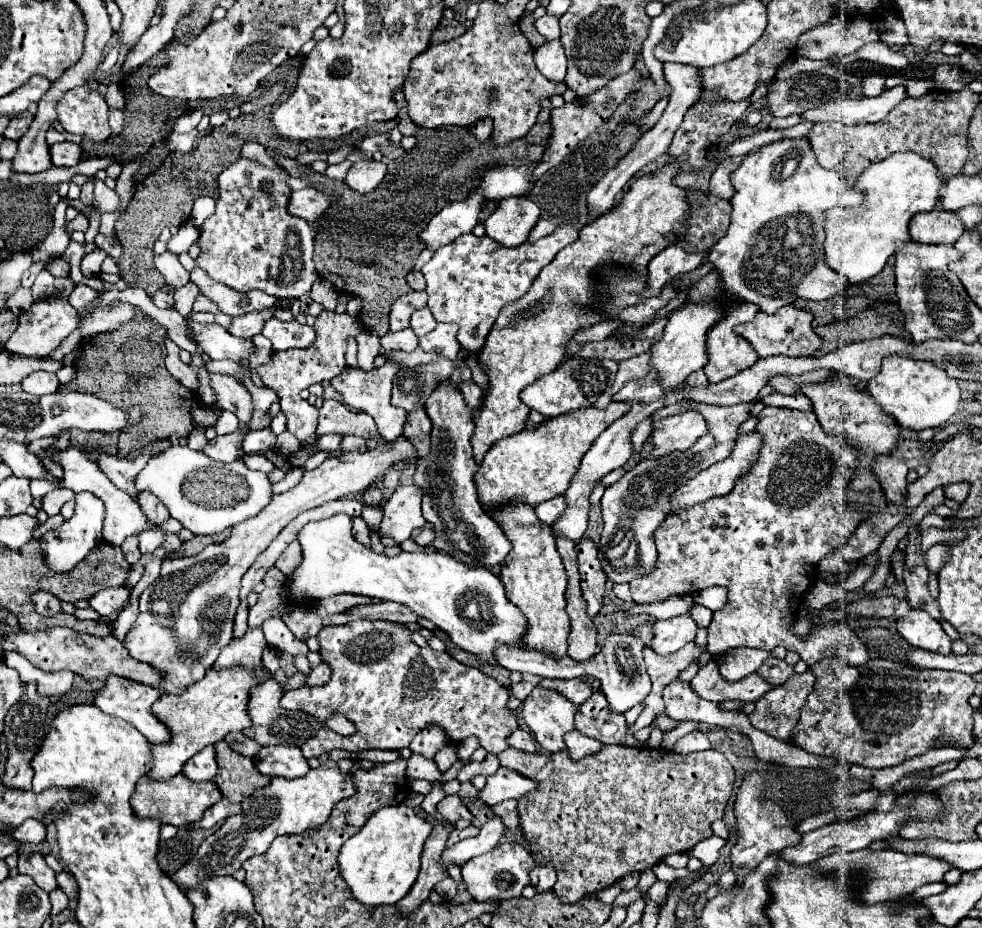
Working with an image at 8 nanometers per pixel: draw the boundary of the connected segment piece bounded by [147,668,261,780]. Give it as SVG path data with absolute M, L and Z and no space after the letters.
M209 668L207 676L191 684L183 696L161 696L151 706L151 714L169 728L171 740L165 744L151 744L153 762L147 776L151 780L169 780L179 774L185 762L201 748L223 740L229 732L243 732L249 728L251 718L247 716L247 696L249 690L259 684L257 678L261 678L259 670L247 672L245 668L227 668L217 672Z

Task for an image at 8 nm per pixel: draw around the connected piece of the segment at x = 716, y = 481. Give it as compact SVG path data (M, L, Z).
M749 432L745 436L741 436L731 452L731 456L727 460L721 460L719 464L713 464L711 468L699 472L699 476L687 480L687 484L679 486L673 494L671 494L671 506L669 506L669 512L667 516L673 516L673 514L679 514L683 512L685 508L691 508L695 504L701 504L713 496L723 496L727 492L731 492L733 488L733 482L743 476L743 472L747 472L747 468L751 468L751 464L755 464L755 458L759 454L759 434L757 432Z

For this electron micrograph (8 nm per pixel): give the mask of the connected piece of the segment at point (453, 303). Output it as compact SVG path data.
M557 226L537 244L525 242L517 248L507 248L489 236L477 238L473 234L463 234L459 236L459 240L439 248L435 256L421 268L427 280L427 308L437 322L453 322L459 326L457 340L463 350L479 352L503 304L509 304L511 300L523 296L541 268L549 264L561 248L575 242L577 238L579 228Z

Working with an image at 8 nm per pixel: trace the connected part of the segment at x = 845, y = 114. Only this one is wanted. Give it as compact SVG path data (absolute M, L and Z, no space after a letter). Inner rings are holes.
M895 86L893 90L885 90L877 98L837 98L803 112L805 122L821 124L821 122L842 122L846 125L876 123L885 120L891 108L895 108L901 100L905 100L905 88Z

